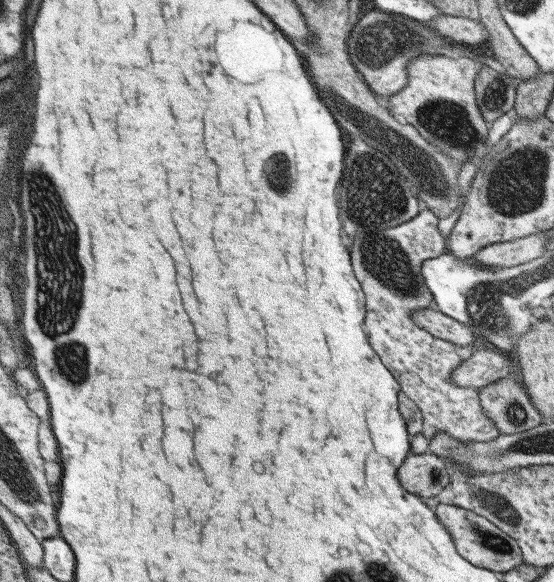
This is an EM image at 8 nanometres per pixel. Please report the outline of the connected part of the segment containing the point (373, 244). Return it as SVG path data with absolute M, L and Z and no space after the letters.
M424 209L390 230L382 229L378 236L354 235L350 258L354 258L354 274L358 274L358 278L362 278L362 286L366 286L366 330L370 330L374 350L382 354L382 362L394 370L394 378L398 378L402 394L420 410L420 434L426 440L443 433L454 441L464 443L492 441L500 433L478 404L479 394L472 387L461 387L452 381L454 370L462 362L456 354L456 345L445 339L438 340L412 319L414 311L426 309L433 301L420 272L422 261L446 252L446 238L438 233L437 221L430 209Z

